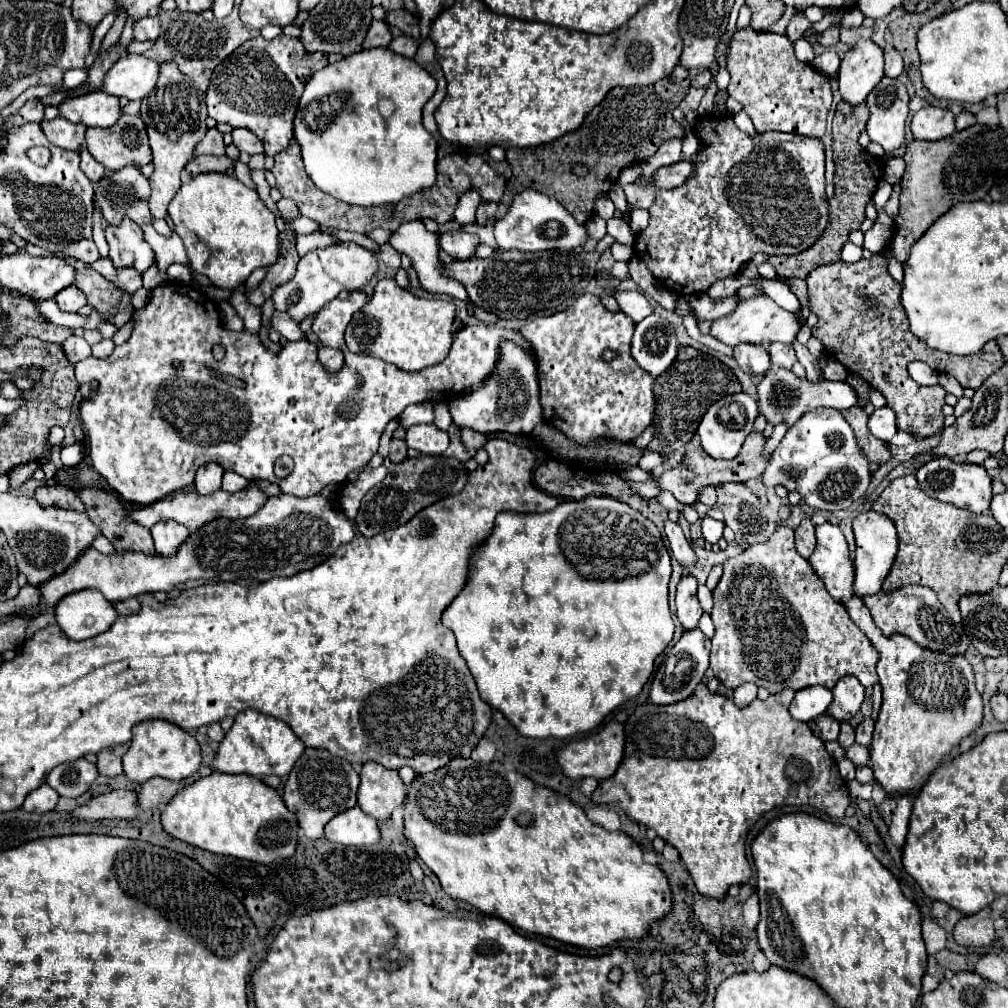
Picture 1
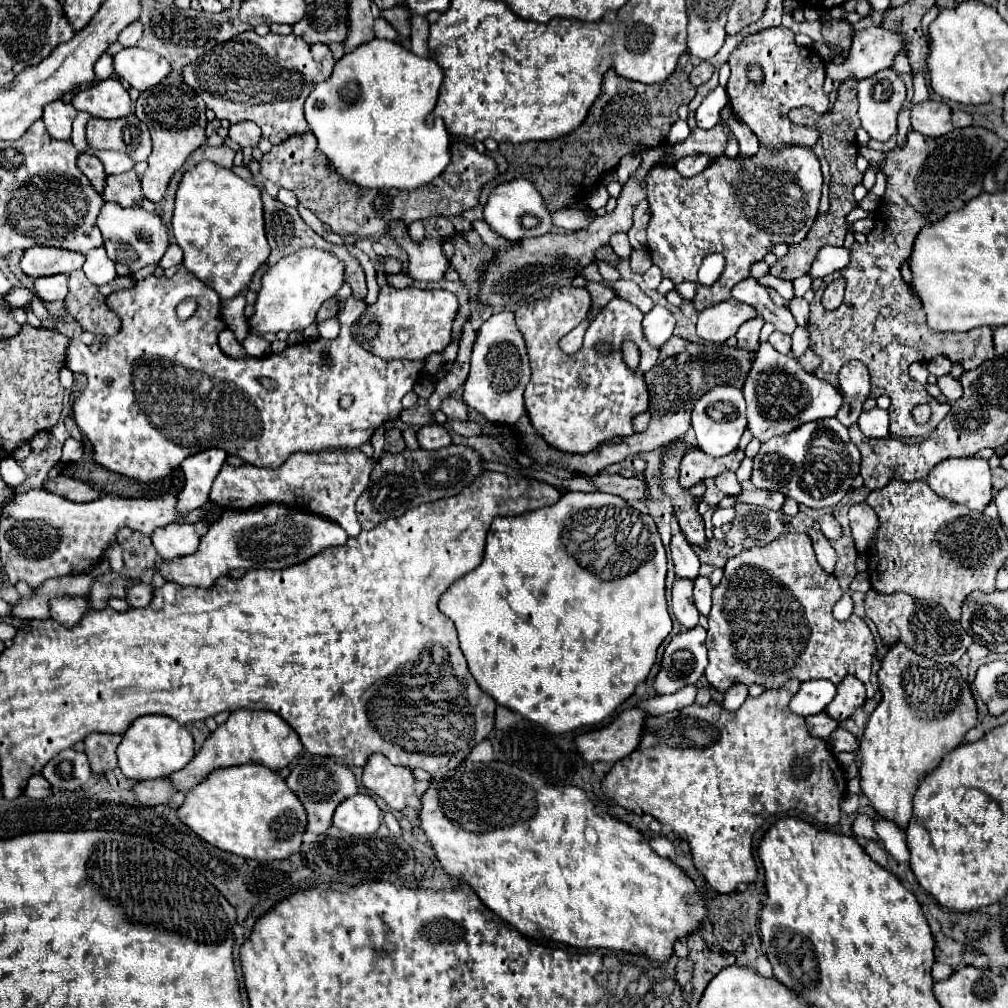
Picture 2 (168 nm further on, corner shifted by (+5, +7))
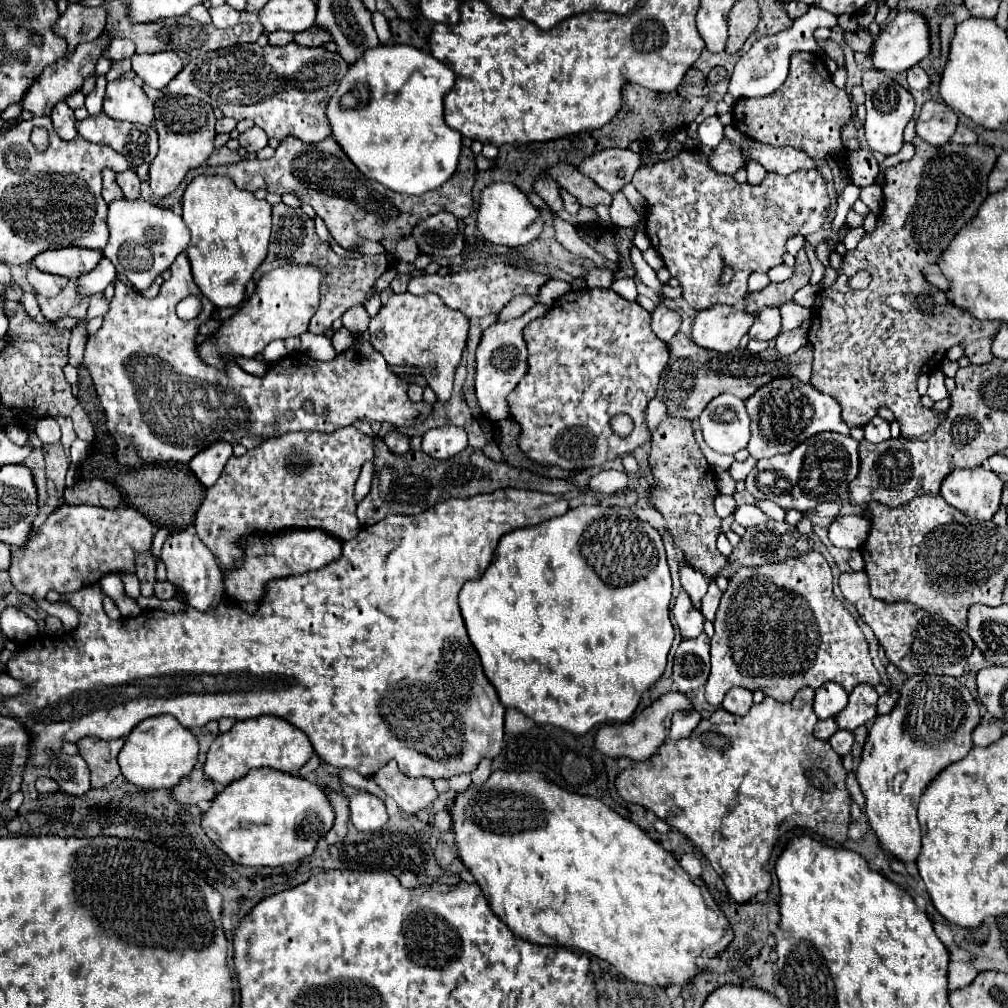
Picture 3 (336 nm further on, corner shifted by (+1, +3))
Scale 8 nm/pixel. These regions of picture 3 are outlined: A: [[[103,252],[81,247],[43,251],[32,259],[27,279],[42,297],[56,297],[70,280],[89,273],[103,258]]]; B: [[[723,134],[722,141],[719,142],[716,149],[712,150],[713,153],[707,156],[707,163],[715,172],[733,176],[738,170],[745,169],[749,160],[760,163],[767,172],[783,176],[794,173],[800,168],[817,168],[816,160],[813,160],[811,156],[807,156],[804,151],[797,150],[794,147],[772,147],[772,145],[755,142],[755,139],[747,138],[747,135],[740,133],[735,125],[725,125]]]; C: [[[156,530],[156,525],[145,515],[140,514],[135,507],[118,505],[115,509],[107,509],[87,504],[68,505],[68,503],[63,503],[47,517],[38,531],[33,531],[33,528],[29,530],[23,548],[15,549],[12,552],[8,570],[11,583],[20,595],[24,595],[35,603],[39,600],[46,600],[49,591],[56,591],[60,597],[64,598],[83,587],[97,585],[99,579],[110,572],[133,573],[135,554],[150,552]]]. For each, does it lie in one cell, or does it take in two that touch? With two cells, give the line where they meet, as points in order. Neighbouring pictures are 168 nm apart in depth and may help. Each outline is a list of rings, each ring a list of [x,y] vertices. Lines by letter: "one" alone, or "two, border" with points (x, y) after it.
A: two, border (32, 267), (35, 266), (41, 271), (65, 276), (69, 280)
B: two, border (723, 138), (734, 143), (741, 150), (741, 153), (749, 159)
C: one

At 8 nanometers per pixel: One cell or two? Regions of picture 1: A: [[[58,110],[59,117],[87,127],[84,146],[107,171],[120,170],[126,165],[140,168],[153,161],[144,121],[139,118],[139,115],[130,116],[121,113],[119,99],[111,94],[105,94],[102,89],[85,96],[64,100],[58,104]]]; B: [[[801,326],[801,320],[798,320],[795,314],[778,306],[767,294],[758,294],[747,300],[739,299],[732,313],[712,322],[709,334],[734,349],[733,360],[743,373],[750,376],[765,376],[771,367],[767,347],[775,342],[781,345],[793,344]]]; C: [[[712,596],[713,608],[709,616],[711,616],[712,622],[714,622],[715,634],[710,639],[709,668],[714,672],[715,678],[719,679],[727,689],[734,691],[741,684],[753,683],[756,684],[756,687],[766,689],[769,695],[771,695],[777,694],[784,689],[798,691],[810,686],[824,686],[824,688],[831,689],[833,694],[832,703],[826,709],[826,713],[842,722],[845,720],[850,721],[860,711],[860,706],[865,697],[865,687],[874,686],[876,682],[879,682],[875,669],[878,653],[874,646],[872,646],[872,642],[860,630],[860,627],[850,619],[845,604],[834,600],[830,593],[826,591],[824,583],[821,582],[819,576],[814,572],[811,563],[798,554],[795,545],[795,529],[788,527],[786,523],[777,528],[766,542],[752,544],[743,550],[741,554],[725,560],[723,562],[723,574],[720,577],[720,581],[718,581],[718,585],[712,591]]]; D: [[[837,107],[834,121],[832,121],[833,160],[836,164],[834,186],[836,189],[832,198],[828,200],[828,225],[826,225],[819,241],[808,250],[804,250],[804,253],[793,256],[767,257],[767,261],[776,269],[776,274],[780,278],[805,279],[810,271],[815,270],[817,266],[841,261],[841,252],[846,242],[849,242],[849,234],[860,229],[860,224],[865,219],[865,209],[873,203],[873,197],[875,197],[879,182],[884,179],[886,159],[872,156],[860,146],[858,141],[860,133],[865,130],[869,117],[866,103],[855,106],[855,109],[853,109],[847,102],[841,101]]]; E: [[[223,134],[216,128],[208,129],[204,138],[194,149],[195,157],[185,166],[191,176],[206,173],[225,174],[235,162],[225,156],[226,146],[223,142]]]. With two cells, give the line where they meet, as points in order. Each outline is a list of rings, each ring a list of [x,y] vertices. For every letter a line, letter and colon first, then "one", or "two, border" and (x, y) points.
A: two, border (121, 113), (110, 126), (90, 126), (87, 128)
B: two, border (766, 347), (762, 344), (754, 345), (746, 342), (740, 343), (733, 348)
C: two, border (864, 687), (853, 675), (847, 674), (830, 688)
D: one
E: two, border (224, 155), (200, 154), (195, 156)

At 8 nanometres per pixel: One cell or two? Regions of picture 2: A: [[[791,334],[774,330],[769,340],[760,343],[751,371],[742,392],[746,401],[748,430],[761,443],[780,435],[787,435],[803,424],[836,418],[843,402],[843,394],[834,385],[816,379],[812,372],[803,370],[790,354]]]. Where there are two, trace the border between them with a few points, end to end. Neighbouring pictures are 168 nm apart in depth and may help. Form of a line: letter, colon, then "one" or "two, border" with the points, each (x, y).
A: two, border (768, 340), (775, 349), (789, 354)

